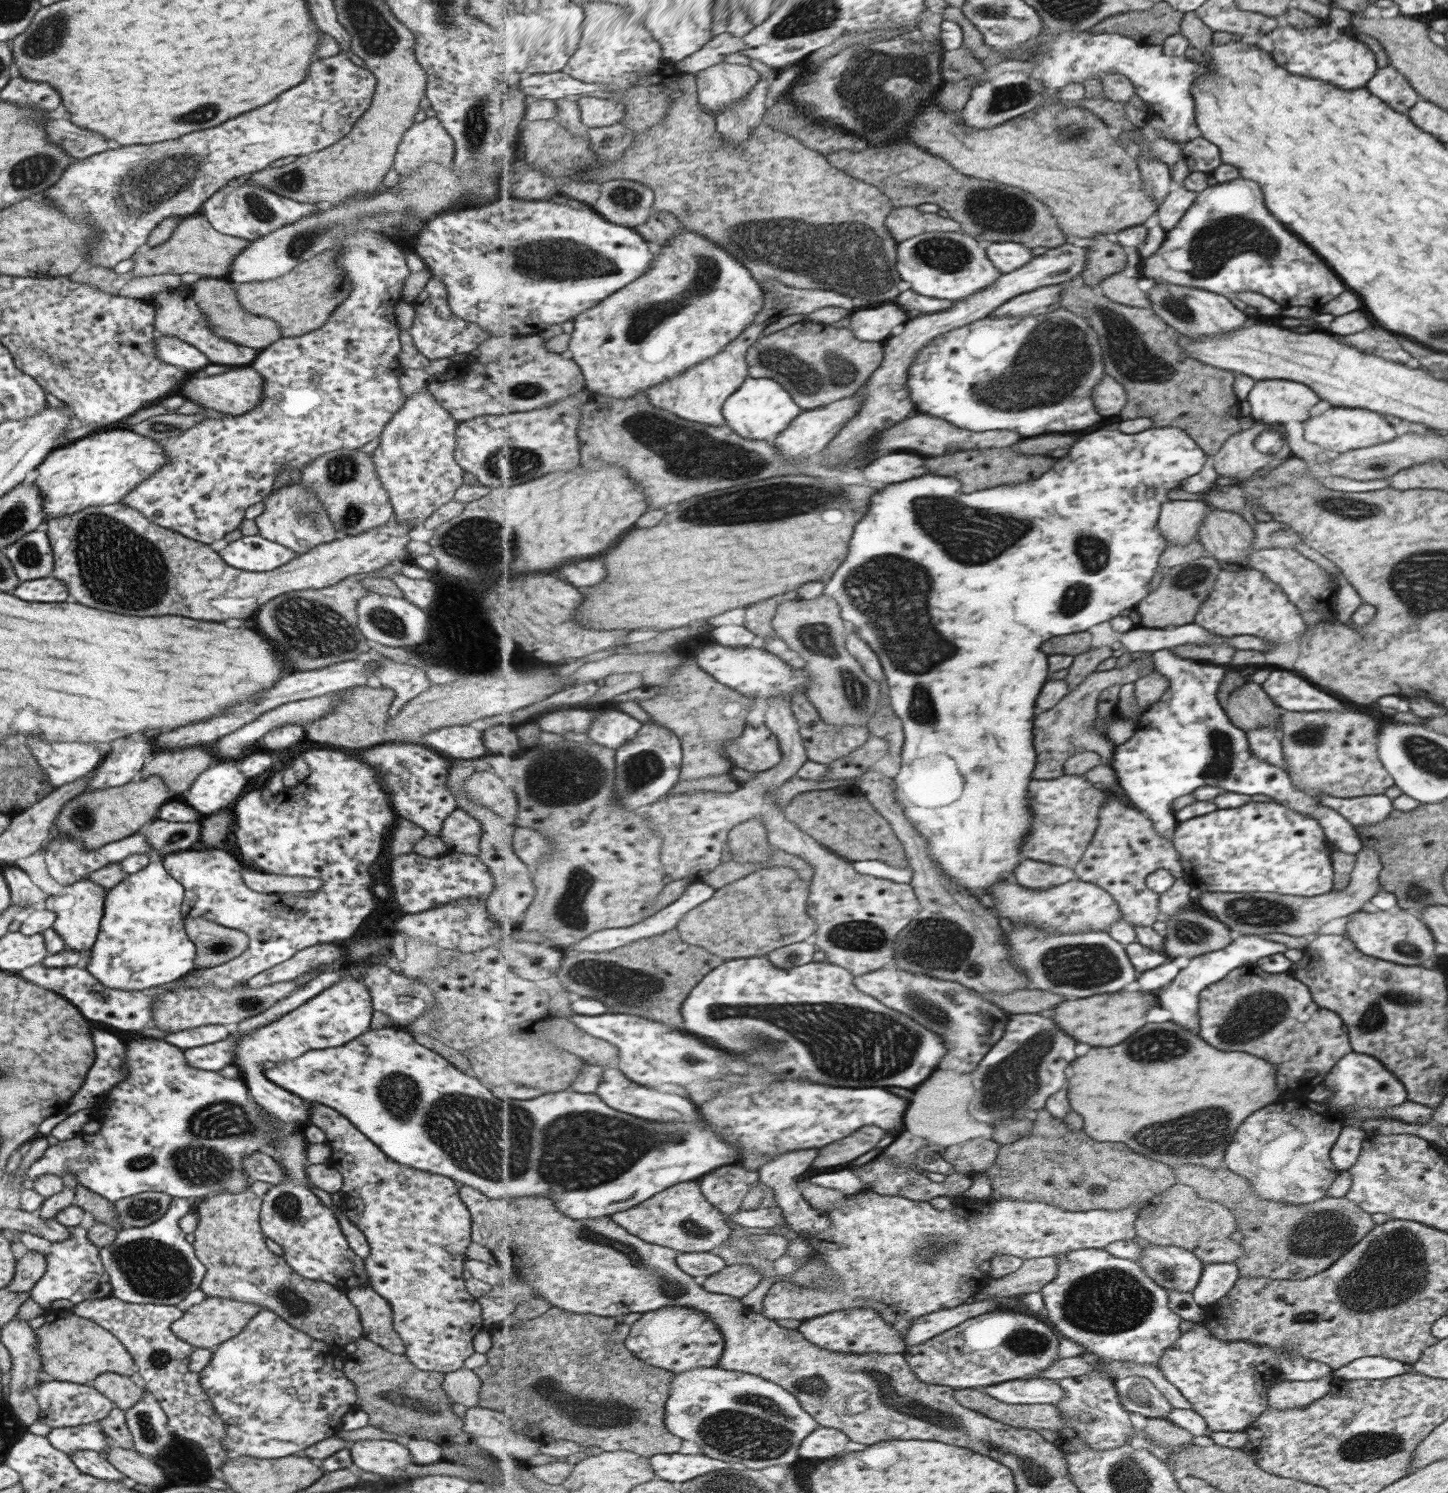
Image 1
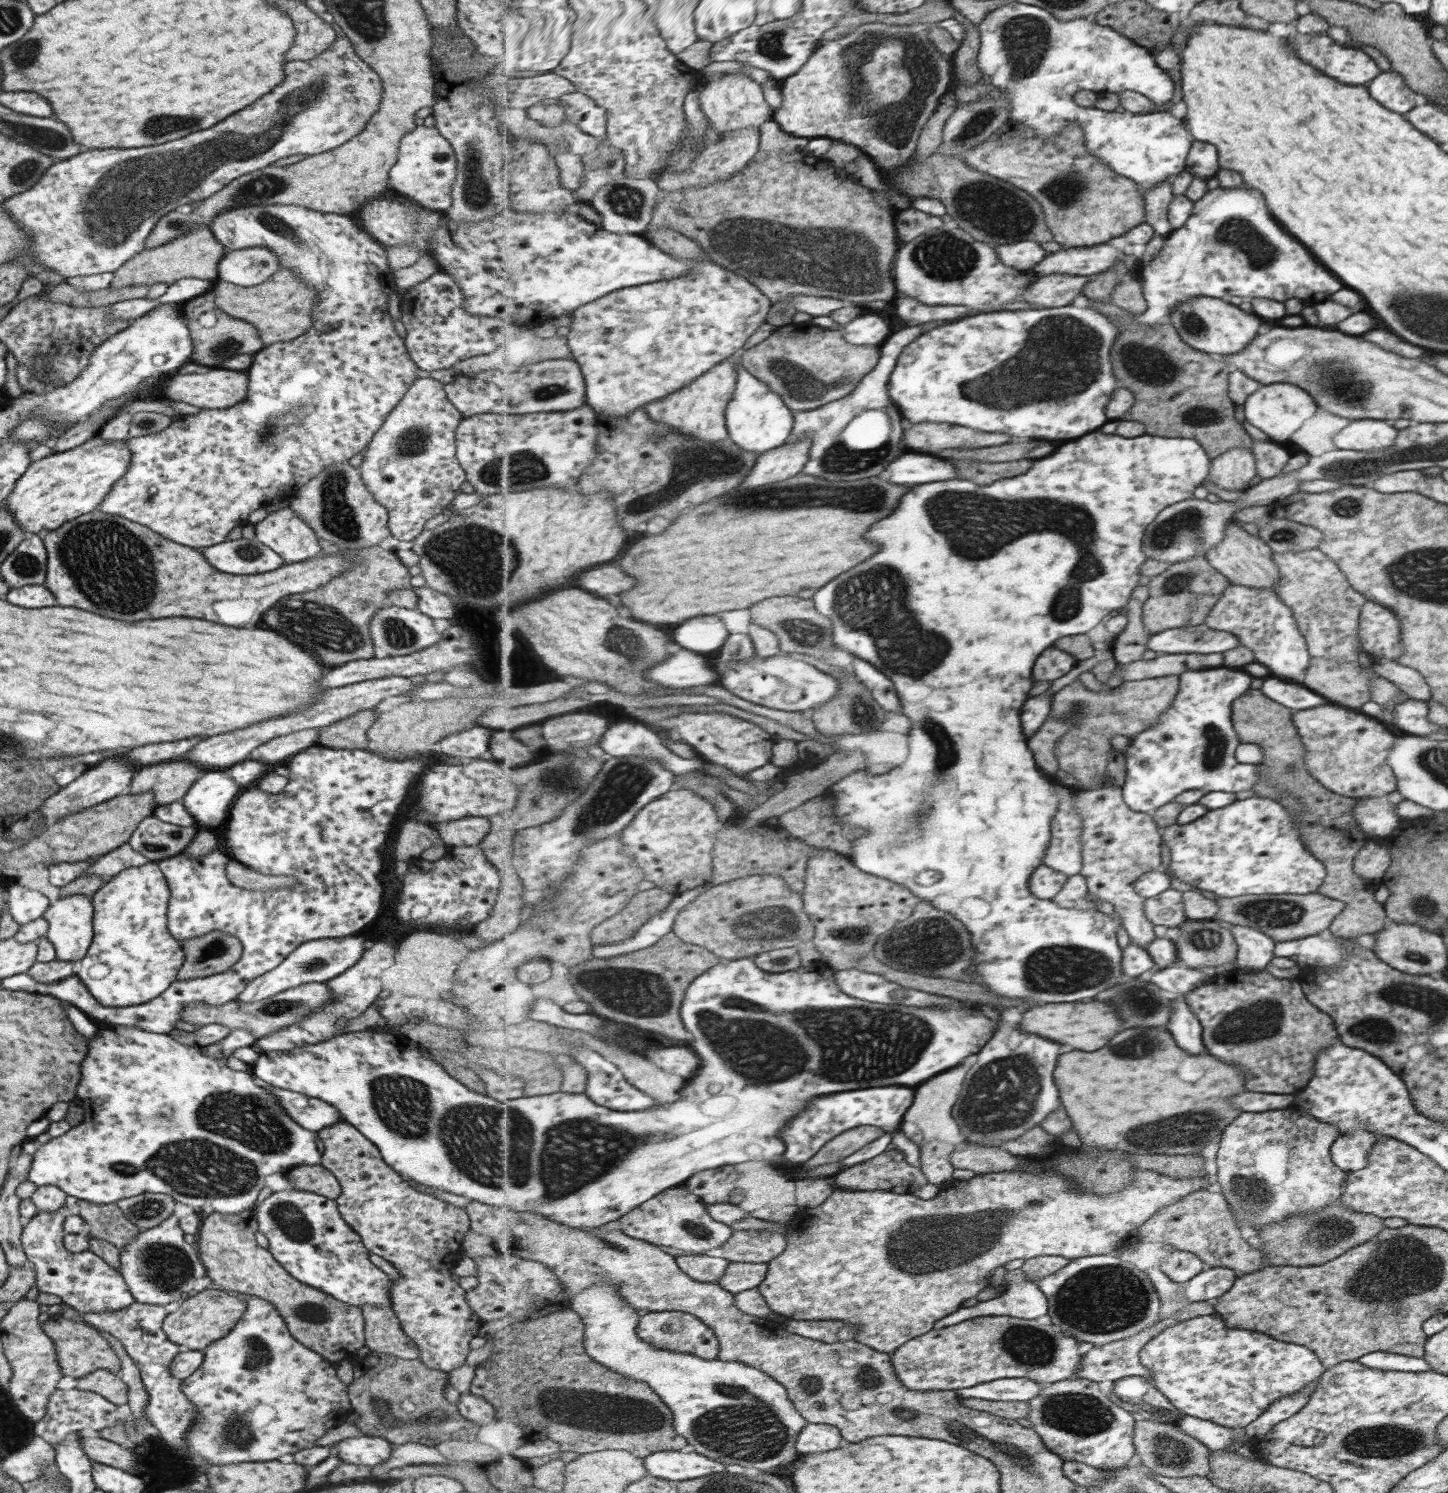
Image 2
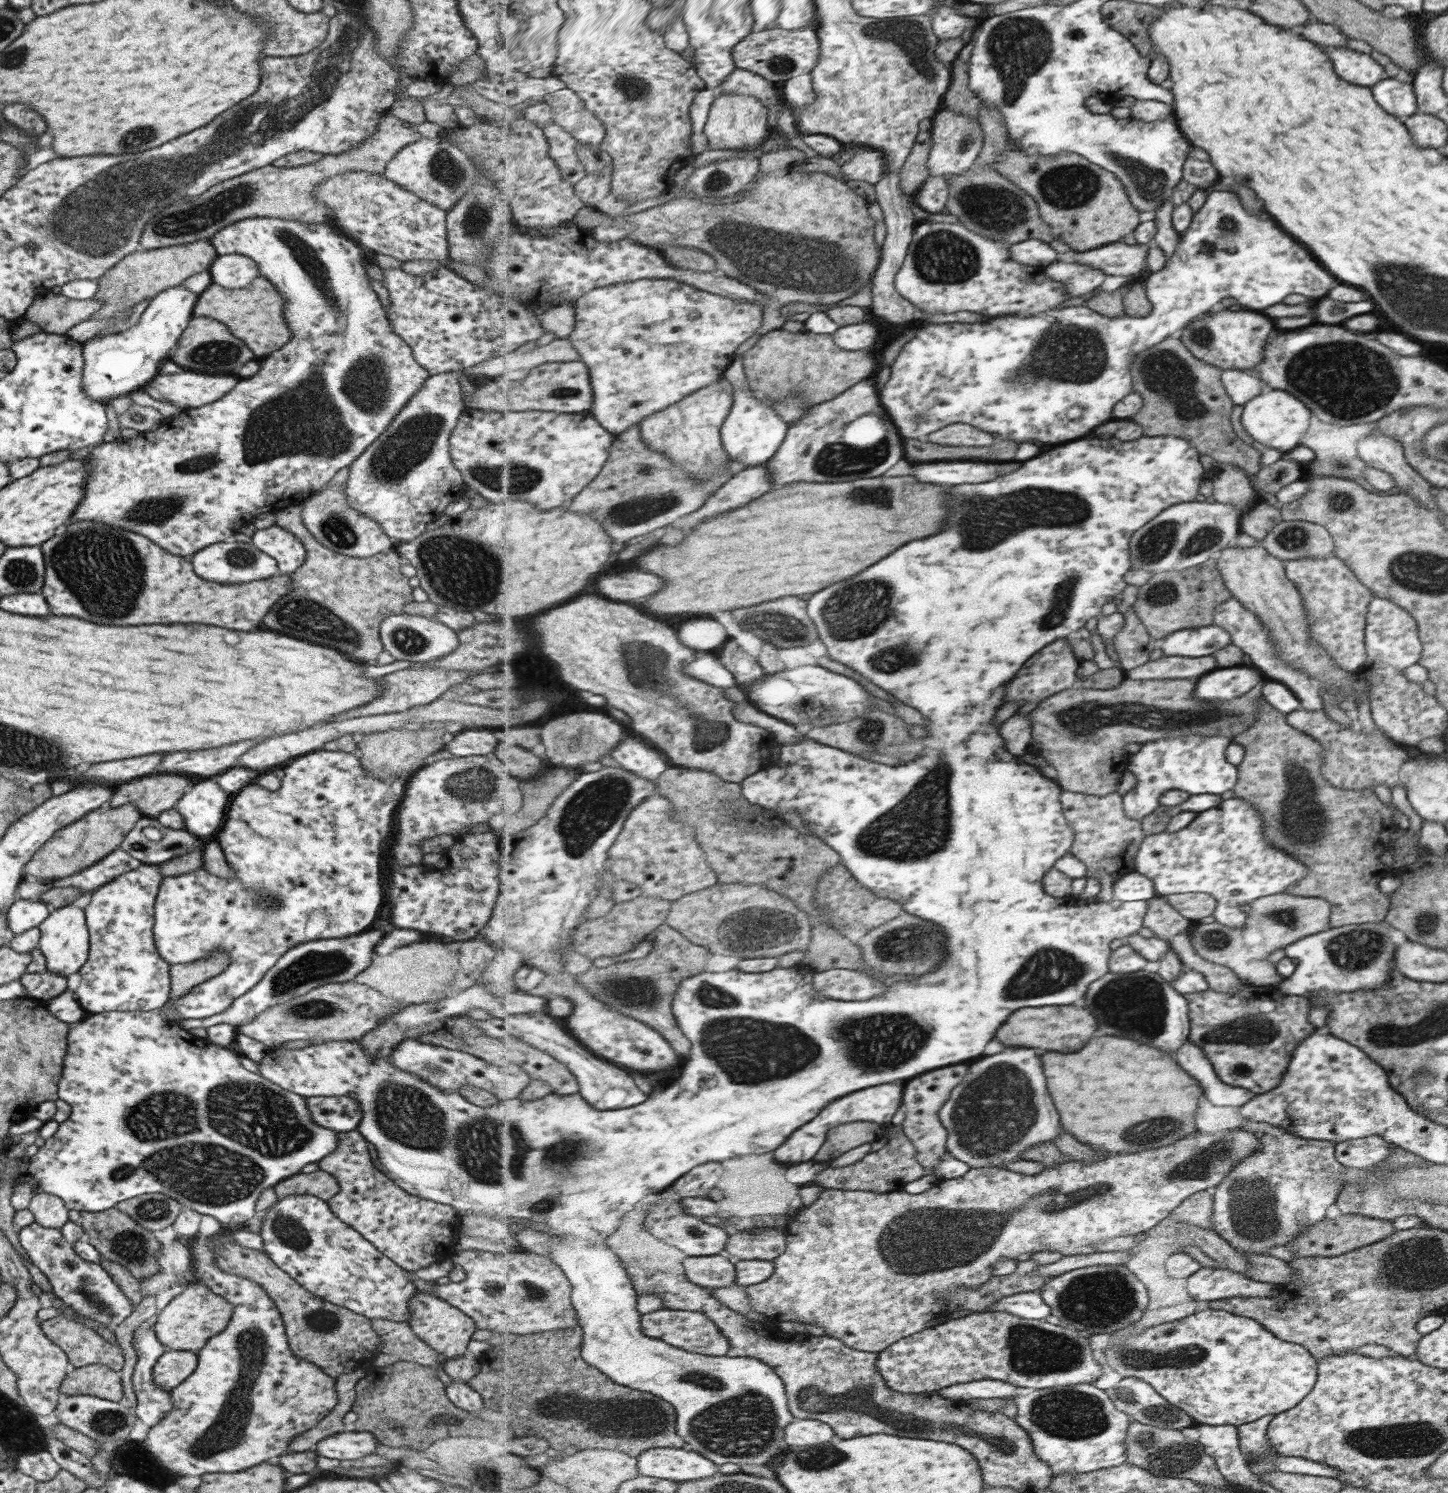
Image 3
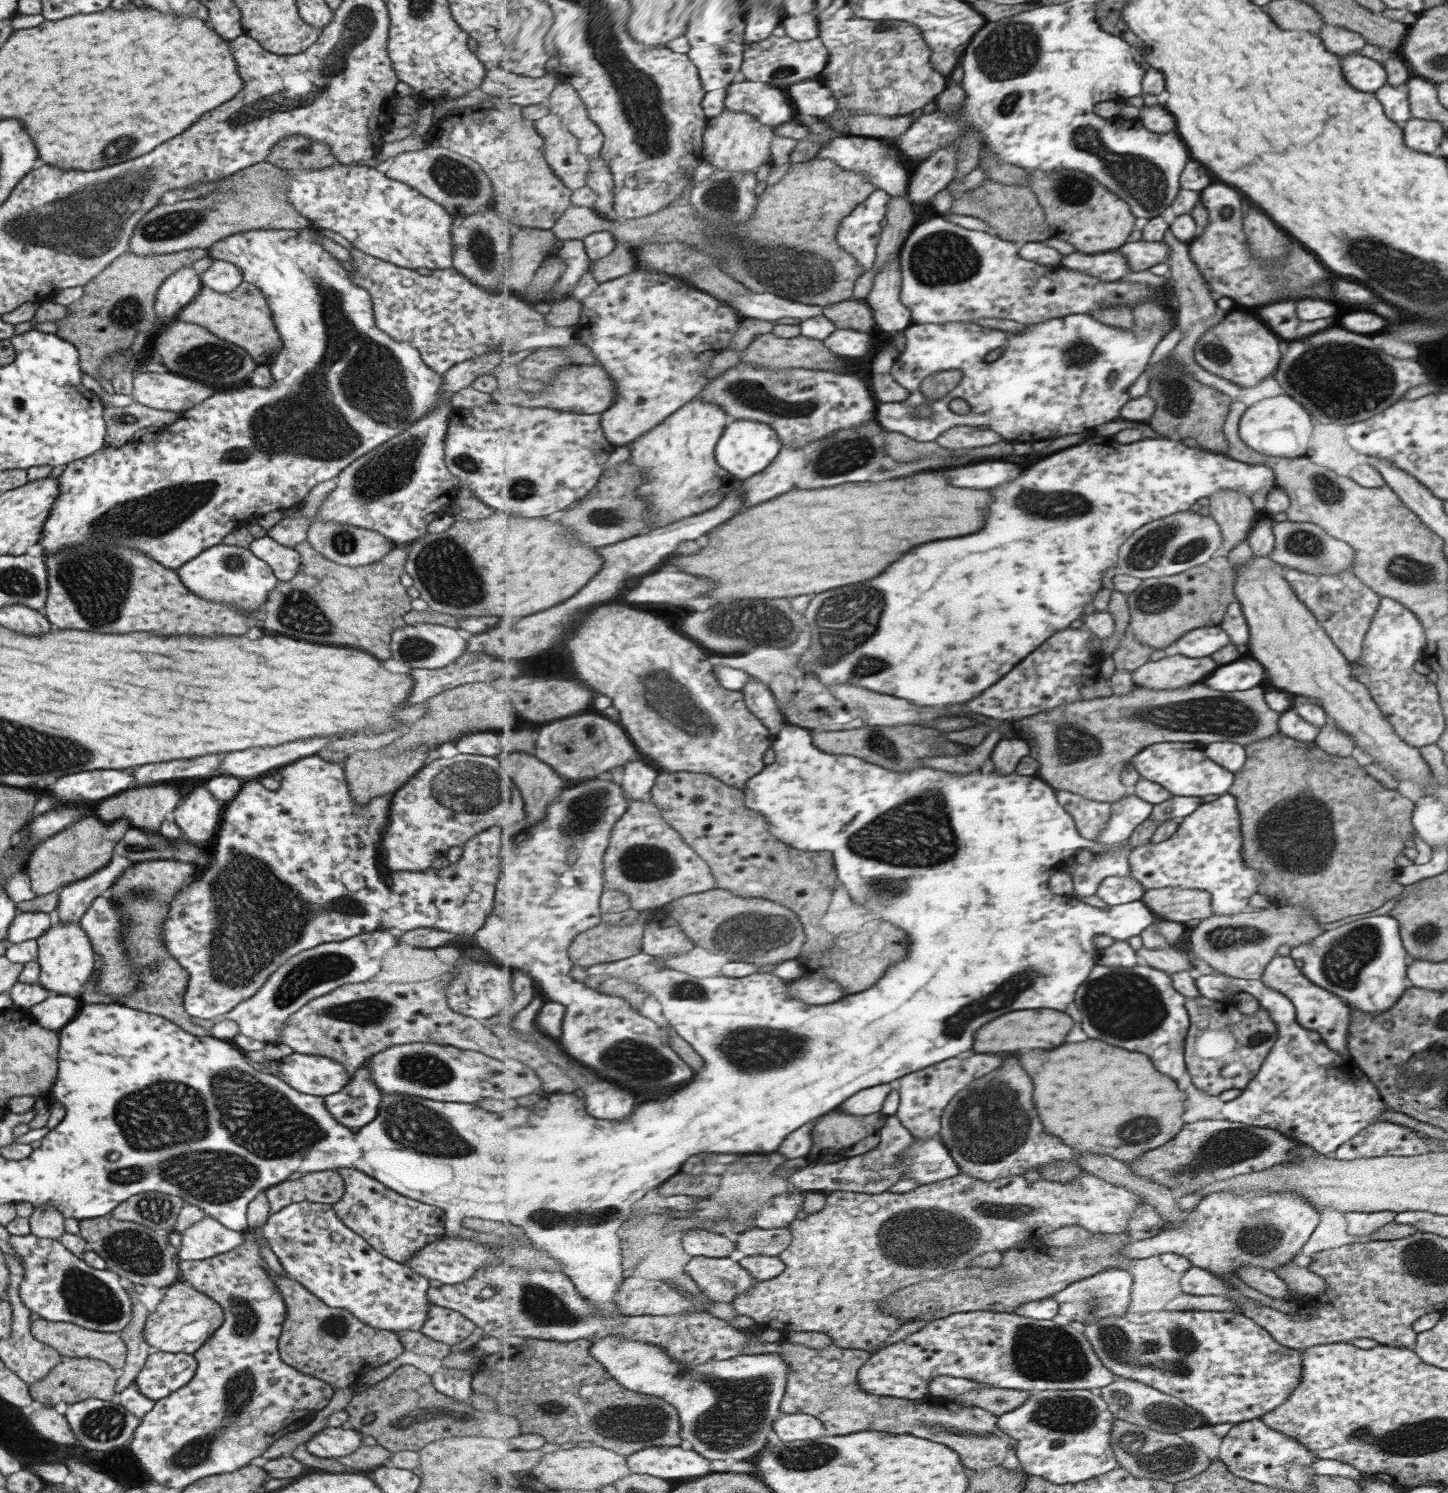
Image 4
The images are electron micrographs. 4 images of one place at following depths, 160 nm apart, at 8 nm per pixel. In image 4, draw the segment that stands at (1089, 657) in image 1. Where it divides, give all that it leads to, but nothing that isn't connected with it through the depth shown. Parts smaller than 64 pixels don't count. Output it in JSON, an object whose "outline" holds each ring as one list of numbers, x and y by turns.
{"outline":[[1203,684,1177,690,1136,686,1123,696,1081,698,1027,716,1015,723,1015,730,1028,741,1030,756,1040,764,1036,776,1056,791,1068,790,1094,801,1116,803,1131,794,1119,781,1119,772,1149,746,1164,742,1209,745,1223,740,1247,746,1277,732,1280,713,1269,709,1263,700,1264,686,1233,692,1217,692]]}

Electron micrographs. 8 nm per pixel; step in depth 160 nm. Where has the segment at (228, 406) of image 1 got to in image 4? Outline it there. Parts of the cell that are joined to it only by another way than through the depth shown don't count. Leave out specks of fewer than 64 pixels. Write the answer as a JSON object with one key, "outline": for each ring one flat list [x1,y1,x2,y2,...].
{"outline":[[167,370,162,373,134,372,132,402,154,410,180,414,204,402,215,390,205,383,188,379]]}

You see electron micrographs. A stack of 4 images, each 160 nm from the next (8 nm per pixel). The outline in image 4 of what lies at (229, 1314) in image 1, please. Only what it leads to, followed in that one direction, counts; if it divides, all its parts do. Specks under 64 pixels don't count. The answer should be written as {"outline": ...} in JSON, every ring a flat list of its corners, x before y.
{"outline":[[177,1281,167,1287,163,1299,158,1302,155,1310,146,1316,143,1338,159,1352,192,1355,212,1335,223,1319,222,1308,217,1302,186,1282]]}

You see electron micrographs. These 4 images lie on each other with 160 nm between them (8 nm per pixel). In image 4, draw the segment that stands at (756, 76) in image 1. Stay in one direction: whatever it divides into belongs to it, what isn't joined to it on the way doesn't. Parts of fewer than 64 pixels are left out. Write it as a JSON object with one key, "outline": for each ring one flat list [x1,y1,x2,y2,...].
{"outline":[[727,108,719,116,708,120,704,136,704,159,715,170,756,174,759,166,771,164,771,138,774,130,772,126,758,121,754,114]]}

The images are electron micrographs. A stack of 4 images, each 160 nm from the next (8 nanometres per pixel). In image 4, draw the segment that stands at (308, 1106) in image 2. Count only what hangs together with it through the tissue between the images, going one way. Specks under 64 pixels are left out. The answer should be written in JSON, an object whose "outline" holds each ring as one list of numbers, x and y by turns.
{"outline":[[363,1063,352,1076,337,1093,323,1096,323,1105,339,1125,357,1130,375,1119,381,1096,373,1084,370,1070]]}

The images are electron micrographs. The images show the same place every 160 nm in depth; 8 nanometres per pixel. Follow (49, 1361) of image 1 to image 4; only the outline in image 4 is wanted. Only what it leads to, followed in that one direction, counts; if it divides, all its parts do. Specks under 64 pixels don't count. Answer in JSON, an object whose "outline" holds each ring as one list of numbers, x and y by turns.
{"outline":[[41,1318,30,1321,30,1331,30,1335,33,1338,54,1348,61,1357,85,1357,101,1360,116,1371,119,1371,123,1367,124,1360,126,1359,125,1343,120,1339,117,1333,97,1332,81,1328,71,1323,51,1322]]}

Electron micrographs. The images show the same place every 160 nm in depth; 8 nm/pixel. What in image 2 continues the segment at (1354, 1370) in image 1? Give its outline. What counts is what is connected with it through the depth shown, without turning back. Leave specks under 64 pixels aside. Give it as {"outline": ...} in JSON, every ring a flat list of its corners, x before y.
{"outline":[[1369,1352,1359,1358,1356,1358,1365,1367,1379,1371,1393,1372,1431,1372,1429,1366,1422,1358,1413,1358,1412,1356,1403,1356,1402,1354,1393,1354,1390,1352]]}

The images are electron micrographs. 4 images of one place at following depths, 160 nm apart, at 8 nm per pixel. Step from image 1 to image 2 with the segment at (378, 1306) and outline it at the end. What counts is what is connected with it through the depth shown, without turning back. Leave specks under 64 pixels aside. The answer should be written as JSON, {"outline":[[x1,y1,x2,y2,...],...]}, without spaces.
{"outline":[[363,1305,360,1308,364,1319,364,1345,371,1351,380,1352,384,1356,393,1355,400,1359,418,1359,417,1347,400,1329,397,1317,392,1308]]}

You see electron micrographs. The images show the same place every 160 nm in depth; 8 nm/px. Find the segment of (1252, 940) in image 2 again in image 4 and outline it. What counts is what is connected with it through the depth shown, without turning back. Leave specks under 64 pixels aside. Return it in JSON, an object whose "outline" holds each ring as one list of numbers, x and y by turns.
{"outline":[[1228,792,1217,799,1201,803,1191,814,1178,819,1175,832,1167,840,1160,843,1147,843,1131,849,1129,862,1132,876,1146,890,1157,888,1193,888,1205,890,1210,895,1212,914,1239,914,1248,910,1247,901,1255,892,1259,892,1260,882,1264,874,1253,867,1248,867,1242,859,1241,818,1236,800]]}

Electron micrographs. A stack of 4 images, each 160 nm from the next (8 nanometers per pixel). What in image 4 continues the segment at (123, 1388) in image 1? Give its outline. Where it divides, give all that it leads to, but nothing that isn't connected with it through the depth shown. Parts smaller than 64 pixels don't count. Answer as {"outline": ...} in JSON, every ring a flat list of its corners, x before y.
{"outline":[[61,1357,47,1374,37,1382,28,1385,28,1391,33,1401,51,1403,54,1407,73,1404,87,1399,109,1401,114,1394,114,1387,119,1373,111,1369,106,1362,85,1357]]}

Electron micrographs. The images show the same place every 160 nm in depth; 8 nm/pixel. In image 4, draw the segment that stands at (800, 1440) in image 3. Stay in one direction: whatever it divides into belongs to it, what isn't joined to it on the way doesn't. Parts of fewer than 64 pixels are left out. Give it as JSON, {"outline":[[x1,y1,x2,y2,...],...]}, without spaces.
{"outline":[[805,1413,785,1414,776,1420,774,1428,783,1442,815,1440,815,1438,823,1436,823,1432,826,1430,826,1426,820,1418]]}

